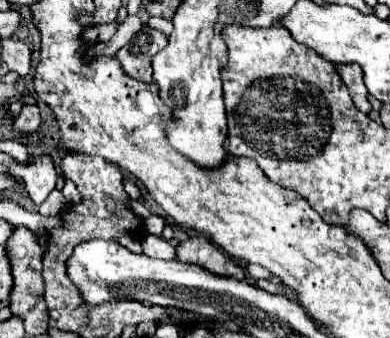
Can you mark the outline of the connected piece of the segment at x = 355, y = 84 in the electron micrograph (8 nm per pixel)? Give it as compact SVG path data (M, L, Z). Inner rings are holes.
M336 63L334 67L336 67L340 79L344 81L344 85L348 87L354 105L362 113L370 113L372 105L366 99L368 91L366 91L366 85L364 85L364 79L362 79L362 69L358 67L358 63Z

